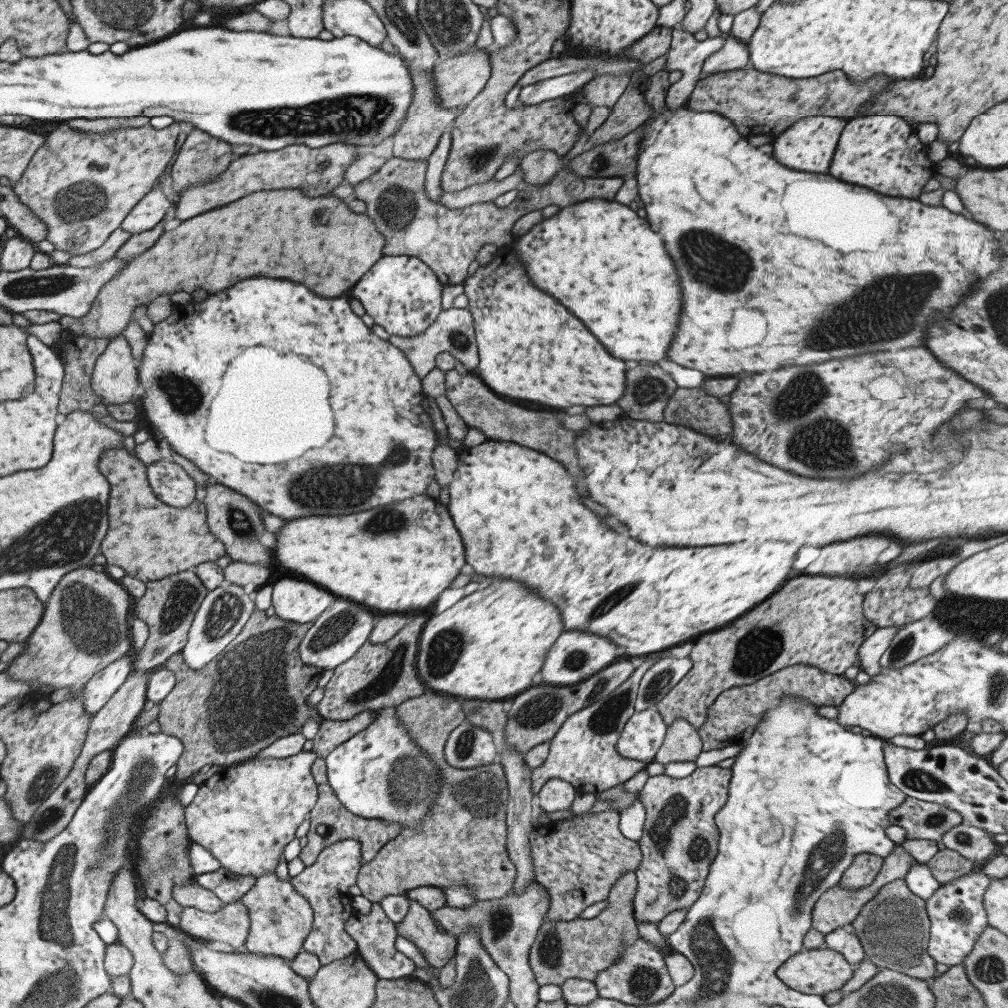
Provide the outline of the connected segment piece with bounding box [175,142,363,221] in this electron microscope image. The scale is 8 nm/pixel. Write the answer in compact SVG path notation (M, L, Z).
M336 142L336 144L315 149L306 145L290 145L274 151L253 150L242 157L235 158L228 169L219 174L217 178L208 180L205 184L193 184L182 194L178 194L179 199L175 205L175 216L185 221L230 204L238 198L248 196L248 194L260 190L274 190L274 188L301 190L304 188L304 192L306 192L306 188L310 190L310 188L318 186L318 192L316 194L312 192L312 196L332 194L328 190L333 190L345 180L346 169L356 161L360 150L363 150L363 148L358 145L344 144L344 142Z

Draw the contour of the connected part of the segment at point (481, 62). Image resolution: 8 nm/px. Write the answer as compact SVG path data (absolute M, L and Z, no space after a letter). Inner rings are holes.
M472 46L434 66L436 96L444 108L463 110L491 77L490 49Z

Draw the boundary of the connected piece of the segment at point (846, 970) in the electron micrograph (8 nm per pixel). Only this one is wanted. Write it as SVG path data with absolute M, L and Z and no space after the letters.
M823 946L816 949L804 948L798 954L791 956L777 968L776 976L792 990L823 997L829 992L842 989L854 975L855 969L856 966L850 964L839 952Z

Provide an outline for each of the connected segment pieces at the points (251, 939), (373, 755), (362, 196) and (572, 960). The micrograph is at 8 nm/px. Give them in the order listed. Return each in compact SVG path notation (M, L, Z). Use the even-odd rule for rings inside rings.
M276 872L262 875L241 901L250 915L249 933L243 951L272 955L285 960L292 960L301 953L314 922L314 912L310 903L296 893L291 881L280 881Z
M397 706L376 711L377 717L366 730L337 746L326 758L327 779L338 800L350 811L364 818L379 818L406 827L421 827L423 816L435 803L442 778L429 754L423 752L413 740L411 733L397 717Z
M391 157L384 163L376 174L370 178L364 178L360 184L353 186L354 196L358 200L364 200L366 203L365 213L374 221L380 234L384 235L385 245L382 254L386 256L415 256L422 262L425 262L438 277L443 285L460 285L467 279L468 268L475 260L477 252L485 244L504 247L511 246L514 242L514 236L511 235L514 223L525 214L538 209L546 208L550 204L556 204L559 207L584 202L592 198L602 198L608 201L614 201L616 192L622 188L625 178L594 178L578 176L569 170L569 163L546 184L527 184L520 190L518 196L508 206L498 208L493 201L479 202L464 208L452 210L444 206L441 202L433 201L426 192L425 182L427 177L428 162L412 162L399 157Z
M626 873L612 885L610 903L596 918L552 921L544 918L536 940L529 952L529 963L539 987L546 984L561 986L569 979L594 979L610 968L625 952L627 944L639 938L634 919L633 900L636 896L636 874Z

